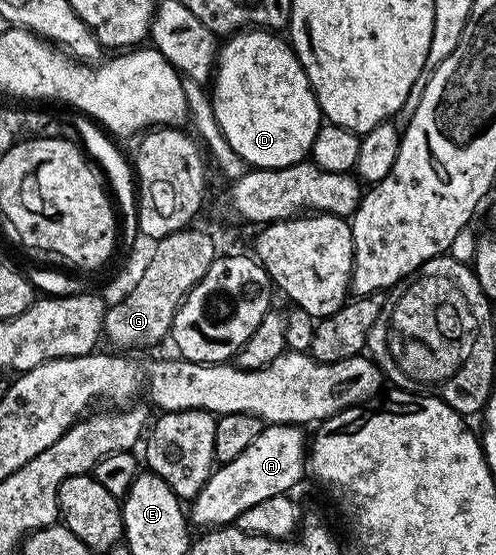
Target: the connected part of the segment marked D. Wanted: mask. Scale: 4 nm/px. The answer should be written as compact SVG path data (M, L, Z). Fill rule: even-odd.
M248 28L240 33L230 35L219 47L219 56L215 63L215 73L213 75L215 94L213 90L213 93L210 95L211 107L215 110L217 124L221 124L221 132L225 132L225 140L229 140L233 152L237 152L237 156L241 156L246 160L248 167L258 168L260 170L285 168L286 166L292 166L293 164L304 161L311 153L311 145L321 125L319 105L315 99L315 94L311 91L311 85L307 79L306 72L303 71L303 65L300 64L299 57L292 50L290 41L283 39L282 42L279 37L280 35L278 33L266 28Z

